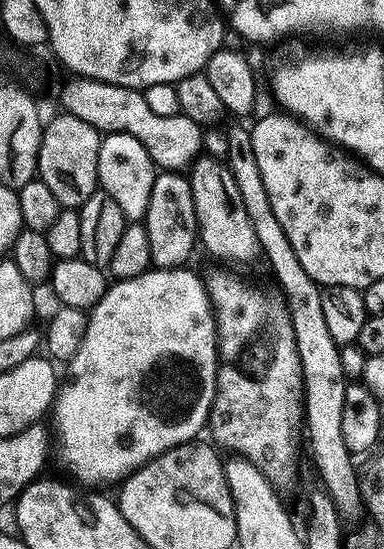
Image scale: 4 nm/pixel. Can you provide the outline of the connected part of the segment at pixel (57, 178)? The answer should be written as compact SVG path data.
M59 114L43 125L40 134L40 167L38 178L50 186L54 198L58 198L61 209L80 209L98 191L98 150L102 139L101 132L90 122Z

